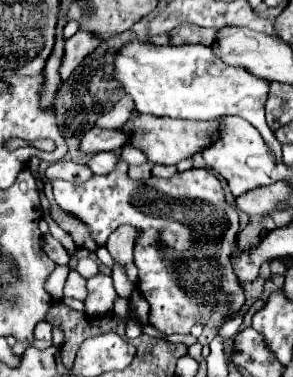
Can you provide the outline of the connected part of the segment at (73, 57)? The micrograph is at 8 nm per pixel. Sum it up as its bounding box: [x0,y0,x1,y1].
[60,33,100,81]

